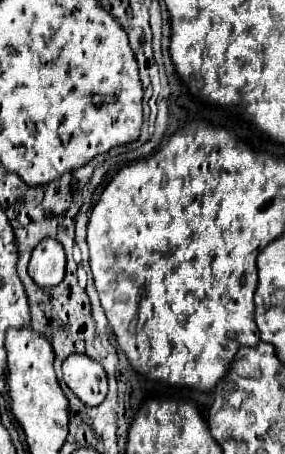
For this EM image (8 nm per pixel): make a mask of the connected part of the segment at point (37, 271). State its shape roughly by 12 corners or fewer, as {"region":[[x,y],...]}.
{"region":[[52,237],[34,247],[28,275],[40,287],[64,279],[64,247]]}

